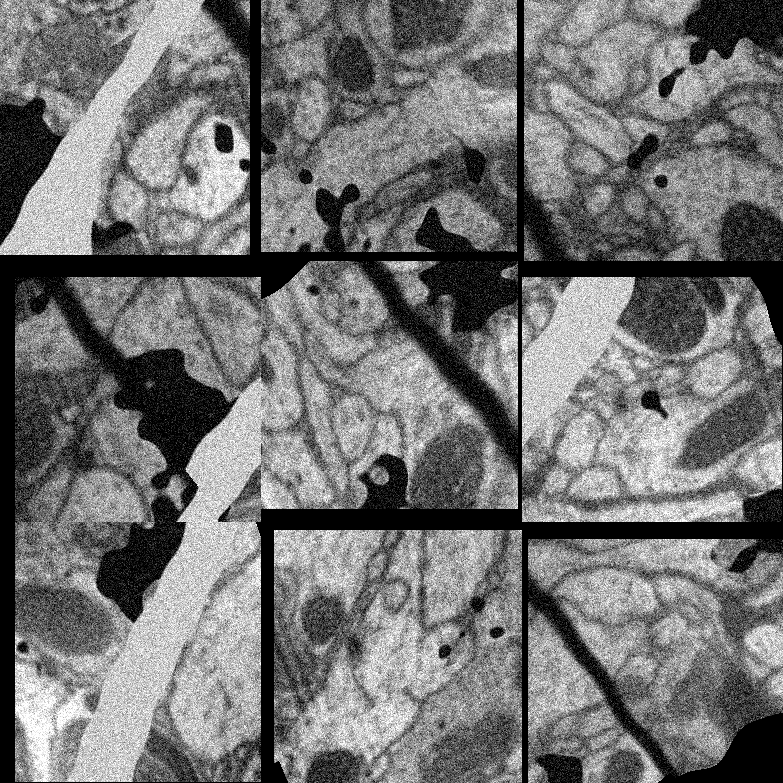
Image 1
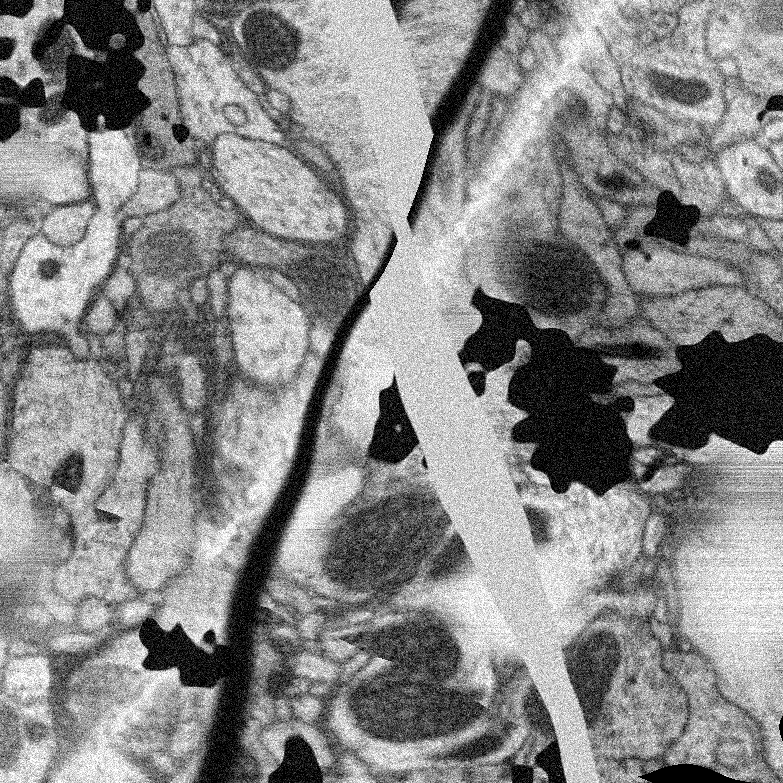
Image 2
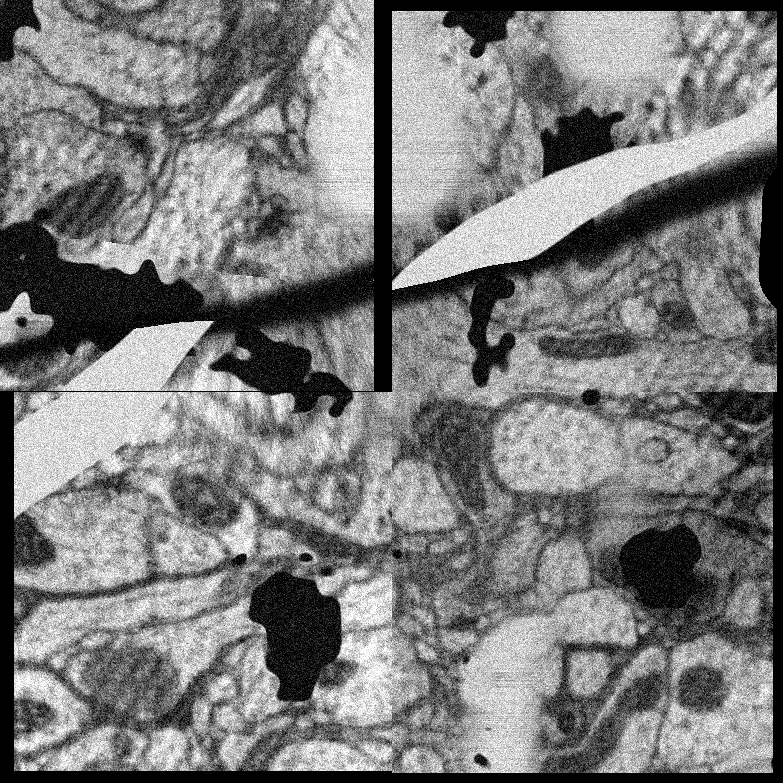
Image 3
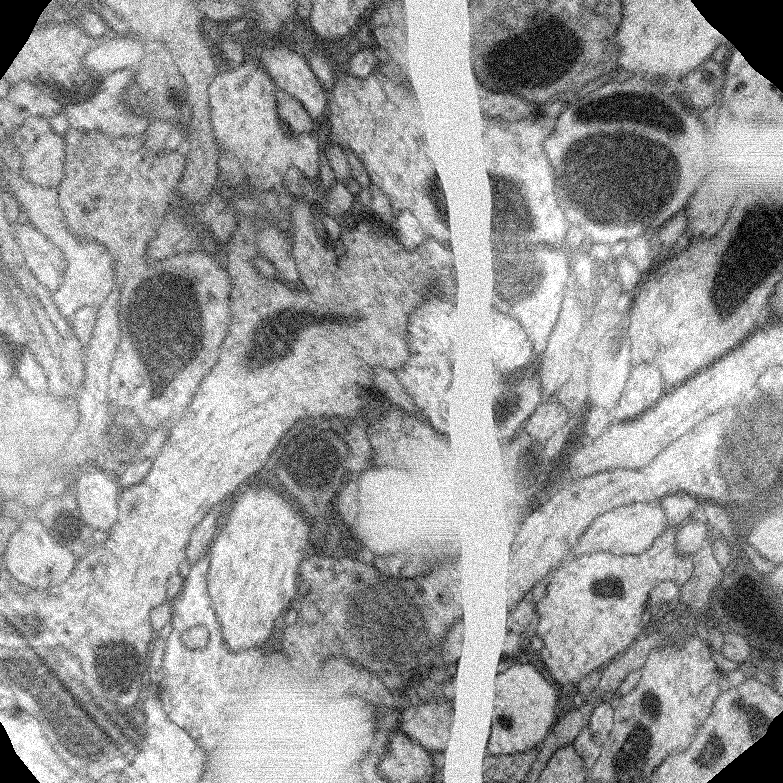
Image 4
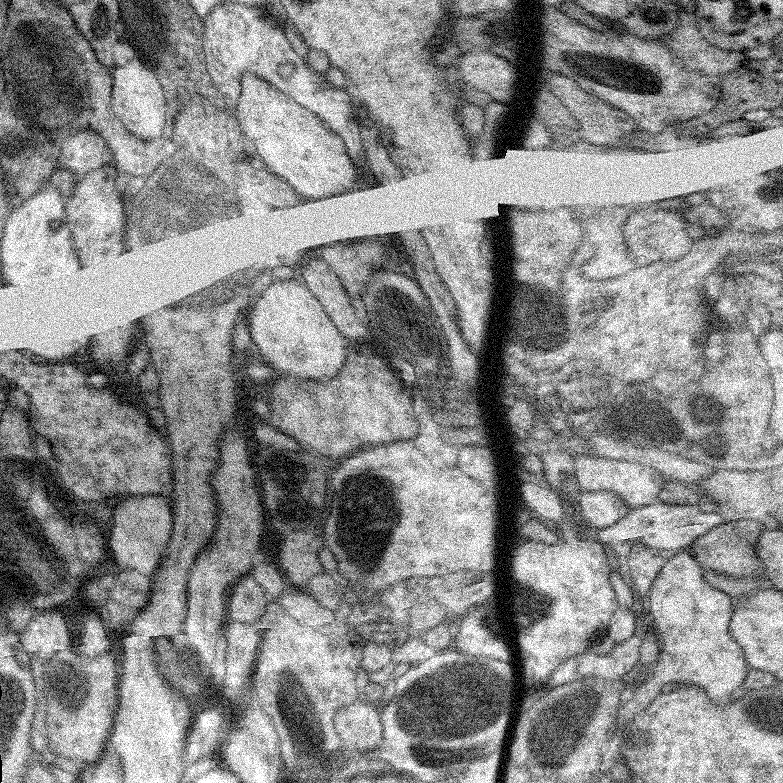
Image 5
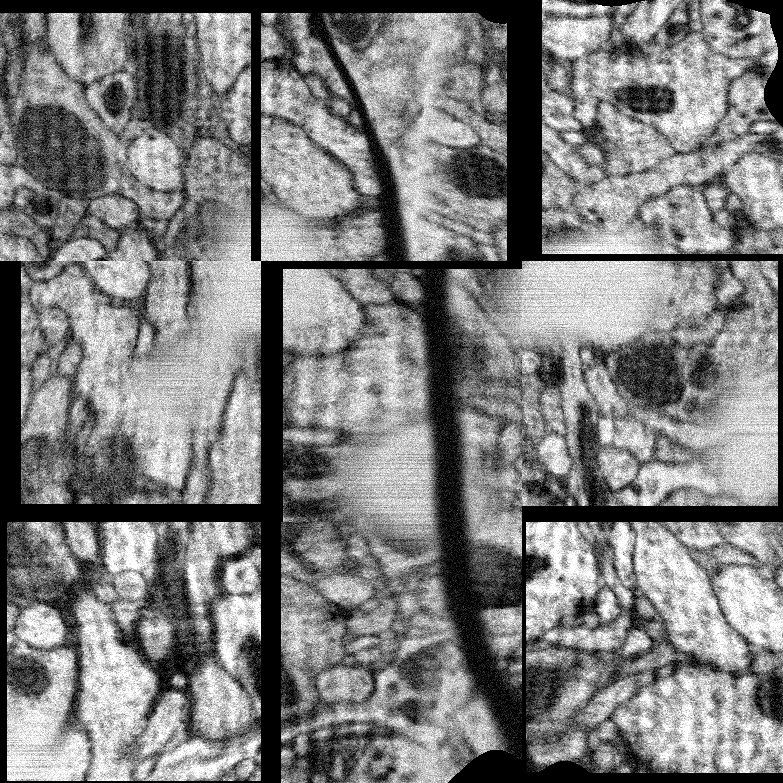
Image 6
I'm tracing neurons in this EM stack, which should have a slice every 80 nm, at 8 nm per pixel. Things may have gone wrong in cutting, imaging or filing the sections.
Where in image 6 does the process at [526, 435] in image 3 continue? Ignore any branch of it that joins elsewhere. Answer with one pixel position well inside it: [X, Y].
[310, 182]

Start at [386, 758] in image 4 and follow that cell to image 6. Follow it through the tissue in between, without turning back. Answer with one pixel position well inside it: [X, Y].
[116, 211]

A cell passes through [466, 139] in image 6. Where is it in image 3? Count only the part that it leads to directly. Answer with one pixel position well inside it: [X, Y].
[636, 313]

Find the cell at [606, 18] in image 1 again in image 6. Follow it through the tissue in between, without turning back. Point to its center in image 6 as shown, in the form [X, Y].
[740, 526]

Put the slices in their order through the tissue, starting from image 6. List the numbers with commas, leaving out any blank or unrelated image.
6, 5, 1, 4, 2, 3

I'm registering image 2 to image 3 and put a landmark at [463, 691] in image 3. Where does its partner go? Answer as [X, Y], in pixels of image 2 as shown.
[43, 315]

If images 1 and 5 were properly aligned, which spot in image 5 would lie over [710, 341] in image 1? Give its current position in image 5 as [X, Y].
[397, 740]

